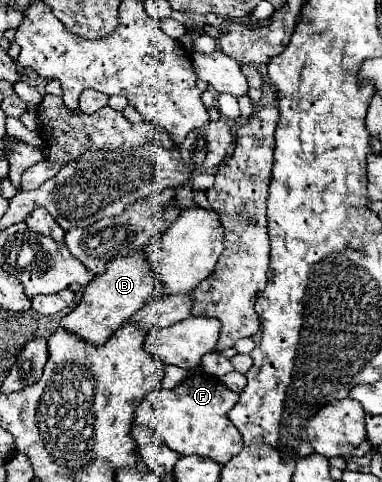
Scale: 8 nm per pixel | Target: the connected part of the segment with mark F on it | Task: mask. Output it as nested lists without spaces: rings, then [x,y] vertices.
[[[196,374],[172,390],[158,388],[150,392],[136,406],[134,422],[156,430],[166,440],[168,448],[172,448],[182,456],[196,454],[224,466],[242,448],[242,436],[226,416],[236,402],[238,394],[228,390],[218,378],[208,374]]]

